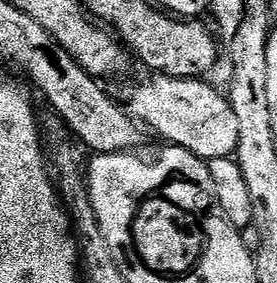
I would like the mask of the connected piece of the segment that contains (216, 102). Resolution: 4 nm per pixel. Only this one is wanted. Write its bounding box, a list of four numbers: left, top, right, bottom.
[124,74,240,162]

